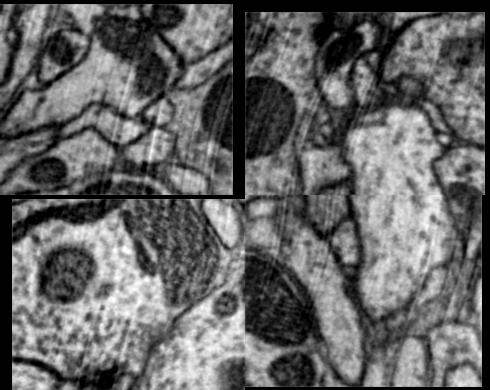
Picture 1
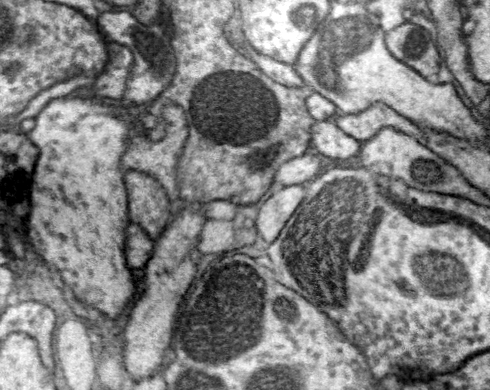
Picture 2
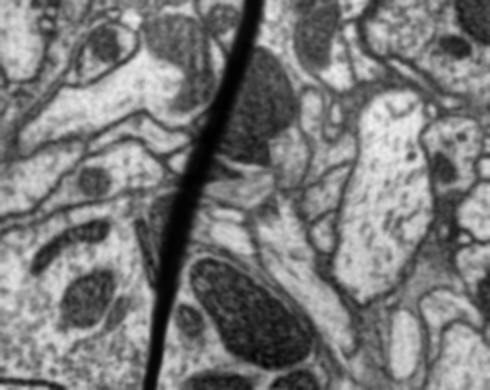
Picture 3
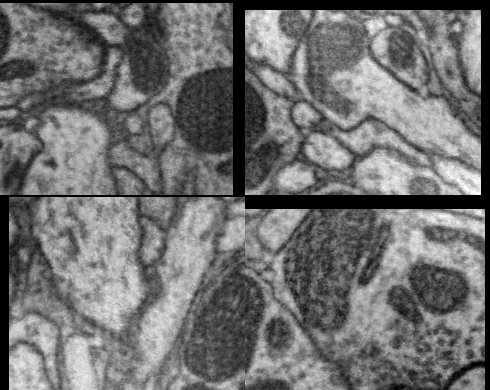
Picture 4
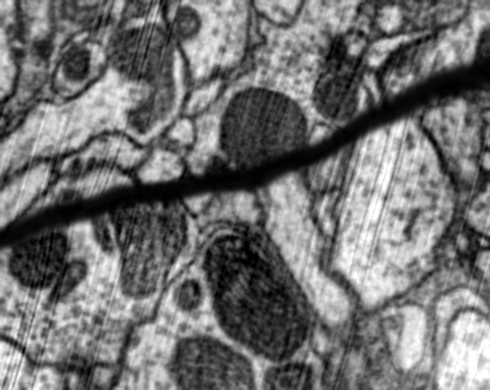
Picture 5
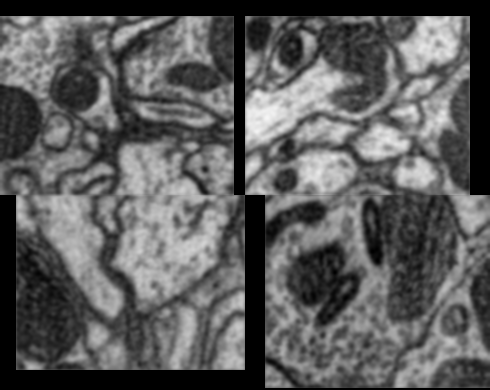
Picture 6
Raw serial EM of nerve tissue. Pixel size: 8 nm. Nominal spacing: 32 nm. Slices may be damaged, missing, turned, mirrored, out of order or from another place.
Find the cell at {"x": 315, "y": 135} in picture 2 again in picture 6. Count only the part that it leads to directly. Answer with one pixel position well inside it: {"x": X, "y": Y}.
{"x": 384, "y": 140}

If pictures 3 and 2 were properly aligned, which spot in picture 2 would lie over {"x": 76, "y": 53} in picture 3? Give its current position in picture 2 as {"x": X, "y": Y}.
{"x": 443, "y": 52}

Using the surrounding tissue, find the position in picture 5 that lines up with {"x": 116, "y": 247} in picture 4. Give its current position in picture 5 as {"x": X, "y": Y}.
{"x": 365, "y": 224}

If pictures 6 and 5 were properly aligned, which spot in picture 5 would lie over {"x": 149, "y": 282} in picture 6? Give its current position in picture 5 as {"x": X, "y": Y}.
{"x": 369, "y": 285}

